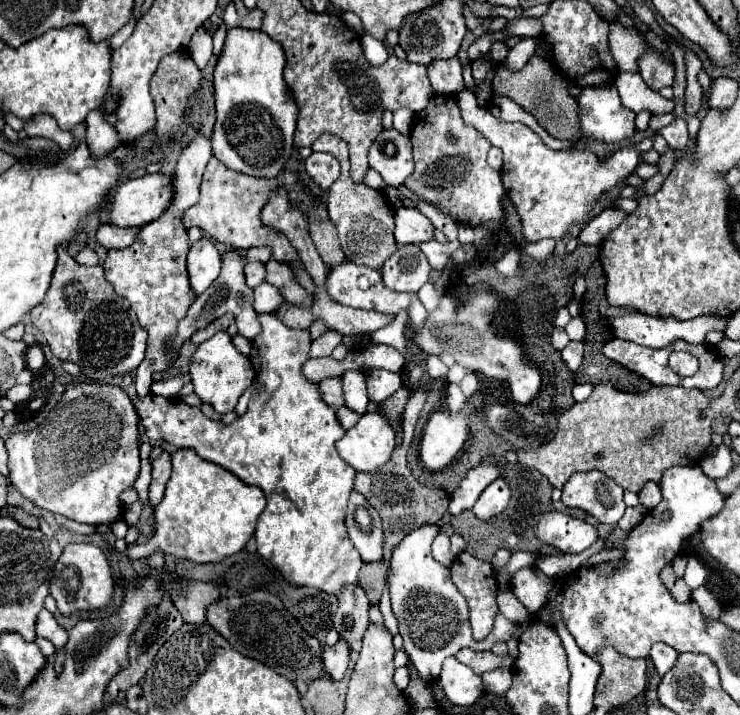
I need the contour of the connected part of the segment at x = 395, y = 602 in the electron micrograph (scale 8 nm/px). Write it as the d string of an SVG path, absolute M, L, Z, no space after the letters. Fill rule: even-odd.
M425 523L419 529L411 531L395 549L393 549L393 557L389 561L389 571L387 571L387 587L389 587L389 595L391 595L391 607L393 613L397 617L399 623L399 633L403 637L403 649L407 651L407 655L411 657L413 665L417 667L417 671L421 673L423 679L433 679L439 675L441 665L445 661L445 657L455 655L459 649L471 648L474 651L491 650L492 646L499 641L511 641L511 639L519 639L529 625L525 625L525 629L521 625L513 625L509 623L503 615L497 617L497 627L493 627L491 633L481 641L473 639L471 635L471 627L469 627L469 613L467 613L467 603L465 597L459 593L459 589L453 585L451 581L451 573L447 567L443 567L439 561L435 561L435 557L431 555L431 543L433 539L441 533L441 527L437 523Z

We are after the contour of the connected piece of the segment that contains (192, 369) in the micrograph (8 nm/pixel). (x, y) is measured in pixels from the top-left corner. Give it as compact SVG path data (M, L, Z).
M219 331L215 337L203 341L197 347L189 363L189 375L195 387L195 393L201 397L201 401L213 405L213 409L221 415L233 411L237 405L237 399L253 383L253 367L249 359L241 351L237 351L237 347L233 345L231 337L225 331Z

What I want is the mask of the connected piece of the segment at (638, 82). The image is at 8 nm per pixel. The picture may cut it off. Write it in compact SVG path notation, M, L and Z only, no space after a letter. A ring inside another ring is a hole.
M617 75L615 85L619 89L619 97L623 101L623 105L633 111L651 111L653 115L659 113L673 113L675 109L675 101L673 99L665 99L661 97L657 91L649 89L641 75Z

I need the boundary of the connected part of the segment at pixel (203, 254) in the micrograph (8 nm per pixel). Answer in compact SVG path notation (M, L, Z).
M201 237L191 245L187 255L187 273L191 287L201 295L219 275L219 249L207 237Z

